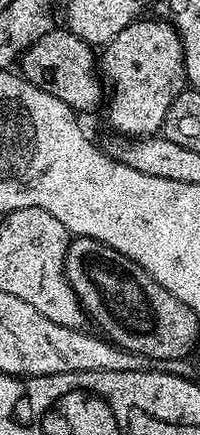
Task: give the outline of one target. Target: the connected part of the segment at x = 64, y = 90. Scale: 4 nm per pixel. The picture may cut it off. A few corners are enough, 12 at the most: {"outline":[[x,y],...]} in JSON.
{"outline":[[54,27],[20,76],[78,114],[102,104],[94,46]]}

